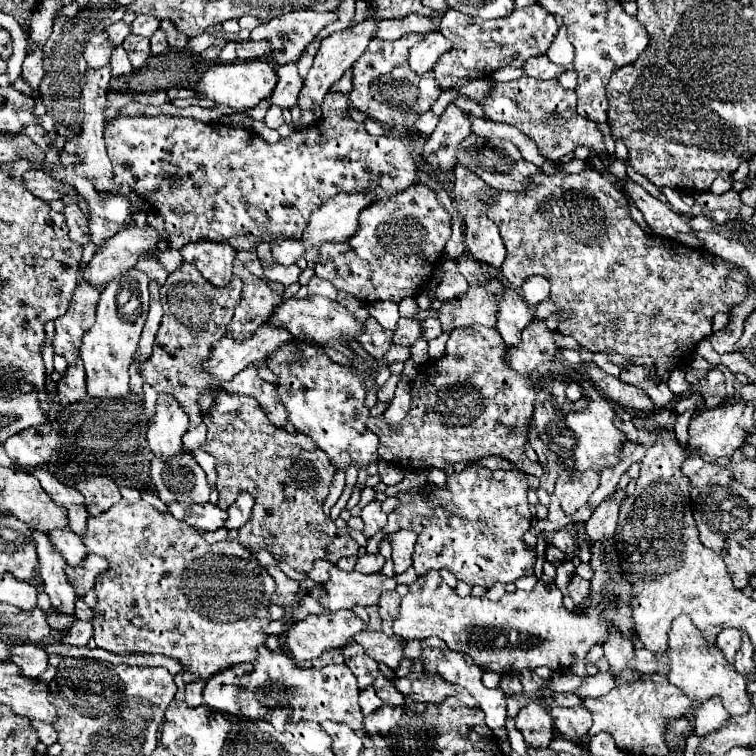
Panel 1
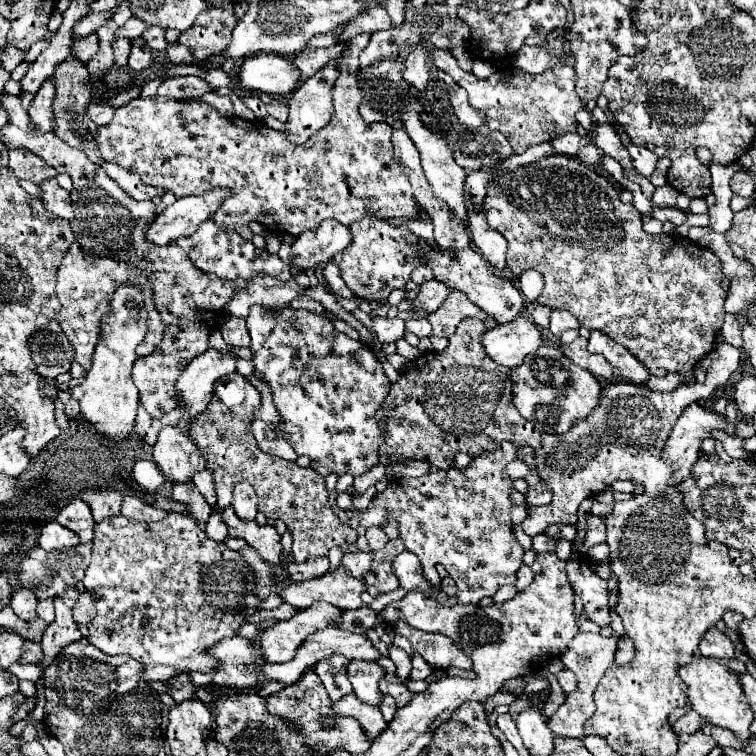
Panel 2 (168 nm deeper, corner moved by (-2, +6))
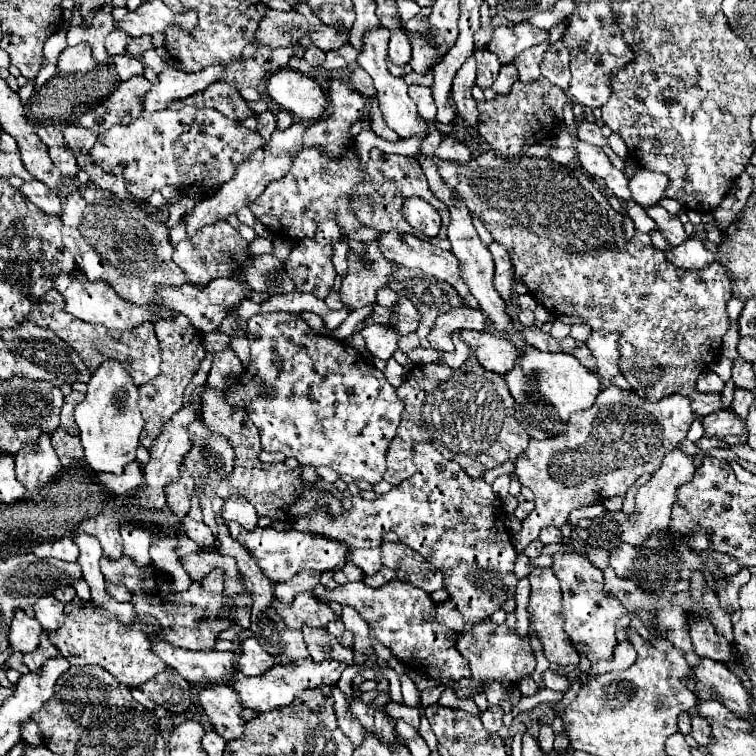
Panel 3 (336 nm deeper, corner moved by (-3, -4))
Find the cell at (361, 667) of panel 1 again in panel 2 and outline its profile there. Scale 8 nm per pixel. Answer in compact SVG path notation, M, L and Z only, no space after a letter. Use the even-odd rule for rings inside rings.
M350 661L348 663L348 679L354 687L356 697L362 703L372 707L380 707L382 693L378 689L378 681L384 677L384 669L374 661Z

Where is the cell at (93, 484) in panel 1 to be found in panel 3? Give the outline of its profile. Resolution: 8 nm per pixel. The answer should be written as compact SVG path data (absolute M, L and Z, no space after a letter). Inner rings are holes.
M99 513L99 515L89 517L83 523L79 523L77 531L95 535L101 541L103 553L107 557L111 557L111 559L119 559L121 557L123 545L121 545L121 535L119 535L119 521L115 521L115 517Z

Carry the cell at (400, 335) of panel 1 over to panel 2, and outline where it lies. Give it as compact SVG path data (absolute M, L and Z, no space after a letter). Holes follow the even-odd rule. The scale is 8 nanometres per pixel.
M374 317L372 325L374 325L372 329L374 329L380 343L394 343L404 337L404 321L398 317L394 317L394 319Z

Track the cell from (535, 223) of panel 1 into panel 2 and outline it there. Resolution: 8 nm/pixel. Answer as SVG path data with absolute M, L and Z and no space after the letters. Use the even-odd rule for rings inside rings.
M550 155L544 157L536 163L530 165L522 165L516 169L504 169L504 171L496 171L496 177L490 181L488 189L486 189L486 199L484 199L484 215L488 225L492 225L492 229L500 231L506 241L508 241L507 265L512 273L519 277L525 270L534 269L542 275L544 279L544 289L540 293L540 305L548 305L550 309L566 309L570 311L582 327L586 329L604 329L604 333L608 333L616 343L624 345L646 369L650 375L656 377L664 377L668 373L680 373L686 383L694 381L694 367L700 359L704 359L714 347L716 347L716 333L720 331L722 323L724 323L724 299L726 299L726 291L722 289L722 271L720 271L720 259L700 247L698 243L690 241L688 237L680 237L678 233L670 233L670 235L648 235L642 229L642 219L636 211L634 205L626 205L618 199L618 189L612 183L612 177L608 177L608 173L598 171L598 165L586 165L574 157L566 157L566 155Z

